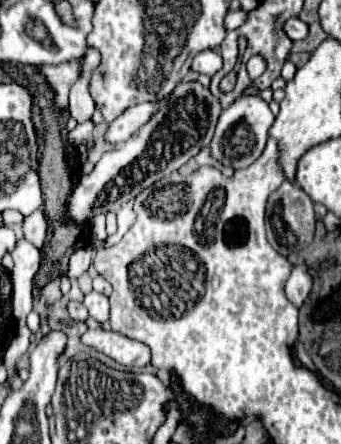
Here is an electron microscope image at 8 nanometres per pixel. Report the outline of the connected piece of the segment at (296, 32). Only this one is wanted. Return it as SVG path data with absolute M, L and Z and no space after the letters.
M291 17L291 19L287 19L287 21L283 23L283 31L285 31L285 35L287 35L291 41L299 41L299 39L305 39L305 37L307 37L309 27L307 27L303 21L299 21L297 17Z

